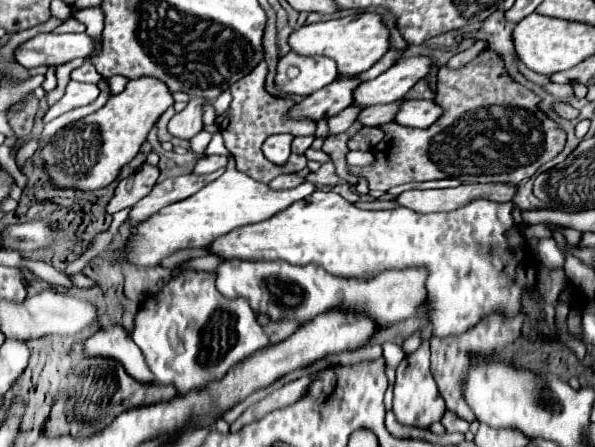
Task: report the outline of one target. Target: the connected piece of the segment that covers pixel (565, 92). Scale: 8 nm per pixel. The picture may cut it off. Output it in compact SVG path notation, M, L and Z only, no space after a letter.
M549 83L543 89L556 98L570 98L574 96L574 91L570 84Z

